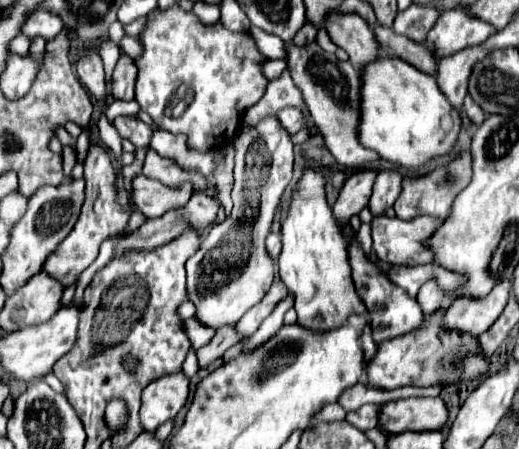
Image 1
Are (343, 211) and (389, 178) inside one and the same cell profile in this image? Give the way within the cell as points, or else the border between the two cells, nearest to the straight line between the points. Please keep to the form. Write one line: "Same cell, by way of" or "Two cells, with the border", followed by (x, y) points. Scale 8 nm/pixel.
Two cells, with the border (369, 206), (369, 200), (372, 194), (372, 187), (374, 186), (375, 178), (378, 176), (379, 169)

